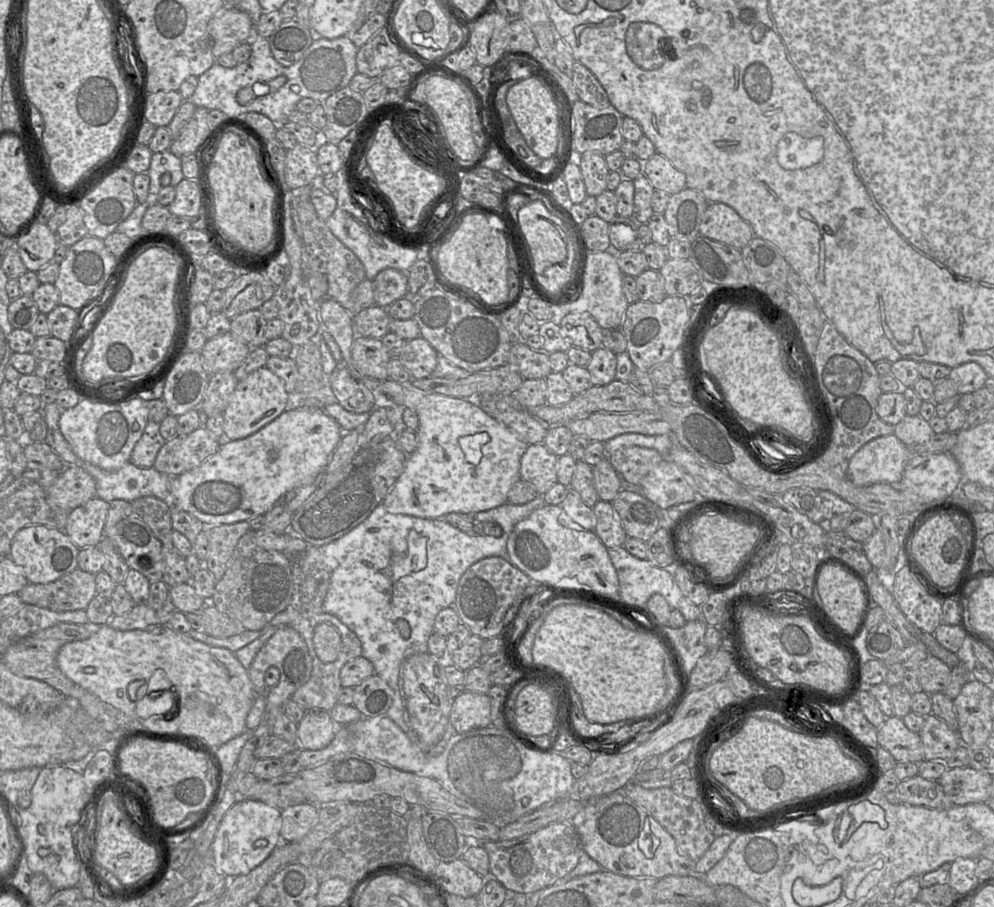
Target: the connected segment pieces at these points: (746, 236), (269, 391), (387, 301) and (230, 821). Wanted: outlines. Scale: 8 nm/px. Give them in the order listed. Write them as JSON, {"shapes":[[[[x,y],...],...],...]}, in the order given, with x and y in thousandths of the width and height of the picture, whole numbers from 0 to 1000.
{"shapes":[[[[713,224],[703,249],[703,259],[745,276],[758,261],[753,245],[728,224]]],[[[268,404],[253,410],[238,421],[231,443],[224,454],[225,483],[239,485],[256,479],[288,452],[289,441],[290,433],[284,418]]],[[[396,295],[382,299],[377,308],[377,335],[389,340],[396,332],[410,325],[410,302]]],[[[239,881],[226,896],[211,937],[211,948],[229,969],[249,964],[283,929],[283,893],[264,883]]]]}

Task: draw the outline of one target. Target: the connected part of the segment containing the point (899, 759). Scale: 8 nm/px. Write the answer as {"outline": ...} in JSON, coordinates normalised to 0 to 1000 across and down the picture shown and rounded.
{"outline":[[[892,791],[882,805],[883,821],[892,827],[901,841],[931,839],[925,808],[914,805],[907,792]]]}

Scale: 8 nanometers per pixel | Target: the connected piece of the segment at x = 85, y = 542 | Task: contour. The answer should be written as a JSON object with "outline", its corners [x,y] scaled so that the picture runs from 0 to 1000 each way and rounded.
{"outline":[[[95,548],[69,564],[64,587],[79,605],[99,602],[109,563],[110,553]]]}

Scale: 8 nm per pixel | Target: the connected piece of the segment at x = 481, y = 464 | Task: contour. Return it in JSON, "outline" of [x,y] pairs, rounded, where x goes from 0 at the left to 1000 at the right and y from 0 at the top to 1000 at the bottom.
{"outline":[[[326,329],[323,332],[321,332],[321,348],[322,348],[322,362],[324,364],[324,373],[325,373],[325,366],[330,365],[342,385],[343,402],[341,404],[349,405],[353,413],[357,418],[364,421],[373,431],[385,432],[387,436],[393,439],[396,444],[418,453],[422,460],[422,471],[418,475],[420,480],[420,494],[414,501],[410,502],[406,518],[404,519],[403,524],[398,529],[396,536],[389,544],[389,546],[387,547],[384,553],[385,558],[388,560],[390,564],[394,567],[406,567],[406,568],[418,569],[418,570],[429,571],[429,572],[445,572],[451,566],[459,564],[459,566],[477,568],[482,564],[491,563],[493,561],[499,560],[511,553],[510,550],[511,550],[512,541],[514,540],[516,535],[522,528],[524,528],[523,527],[523,508],[524,508],[525,502],[529,497],[529,494],[532,490],[524,485],[516,475],[514,475],[512,472],[504,467],[502,464],[500,464],[498,461],[492,458],[484,449],[478,447],[477,444],[475,444],[474,442],[471,442],[470,440],[445,436],[441,433],[430,433],[430,432],[427,432],[421,429],[416,424],[414,424],[413,420],[408,421],[408,422],[401,422],[392,417],[388,419],[379,419],[376,417],[366,415],[358,406],[354,397],[354,379],[358,370],[358,367],[355,361],[355,350],[353,345],[349,343],[338,331],[334,329]]]}

